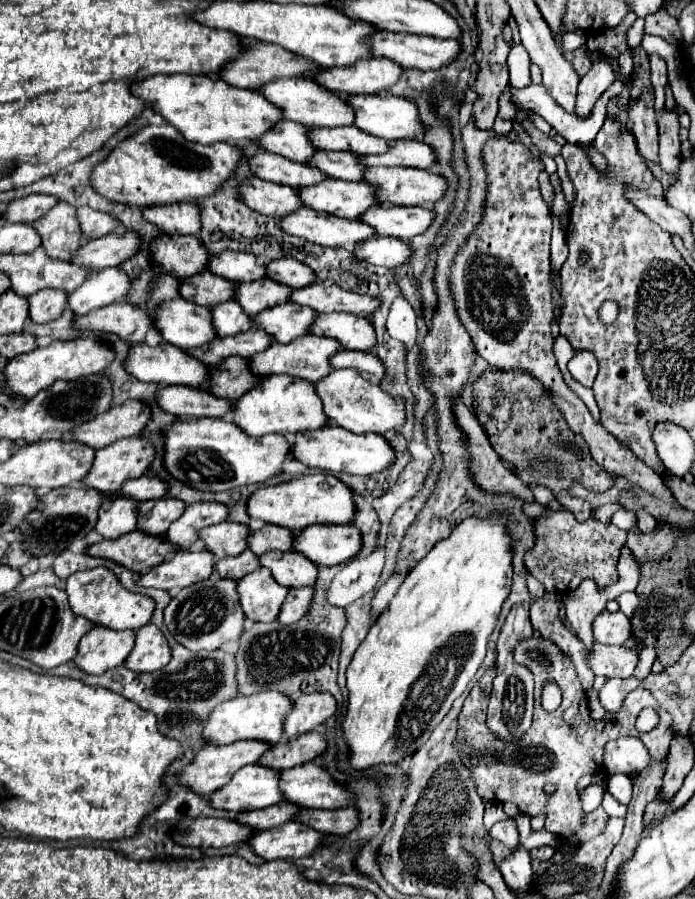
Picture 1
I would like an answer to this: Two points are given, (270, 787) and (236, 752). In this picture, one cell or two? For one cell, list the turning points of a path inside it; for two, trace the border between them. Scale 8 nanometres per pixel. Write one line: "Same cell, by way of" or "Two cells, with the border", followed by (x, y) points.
Two cells, with the border (209, 797), (216, 790), (228, 784), (232, 776), (240, 768), (259, 762)

